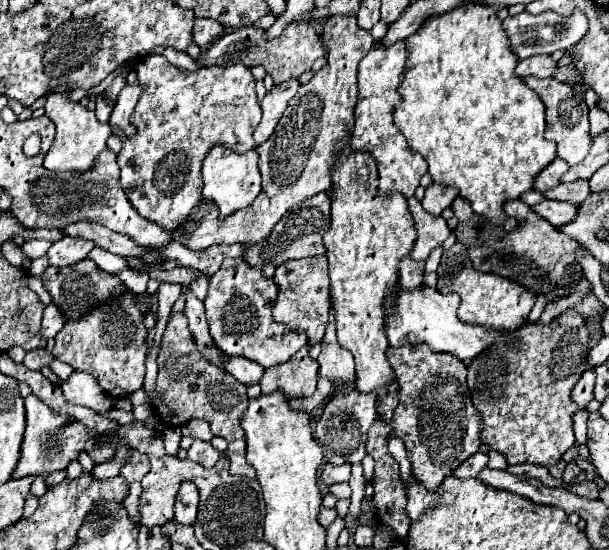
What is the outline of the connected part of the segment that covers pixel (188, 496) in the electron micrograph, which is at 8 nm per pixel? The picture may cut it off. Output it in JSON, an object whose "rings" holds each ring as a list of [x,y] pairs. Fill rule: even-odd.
{"rings":[[[183,484],[179,490],[177,502],[175,502],[175,522],[177,524],[193,524],[197,516],[197,504],[199,504],[199,492],[193,484]]]}

